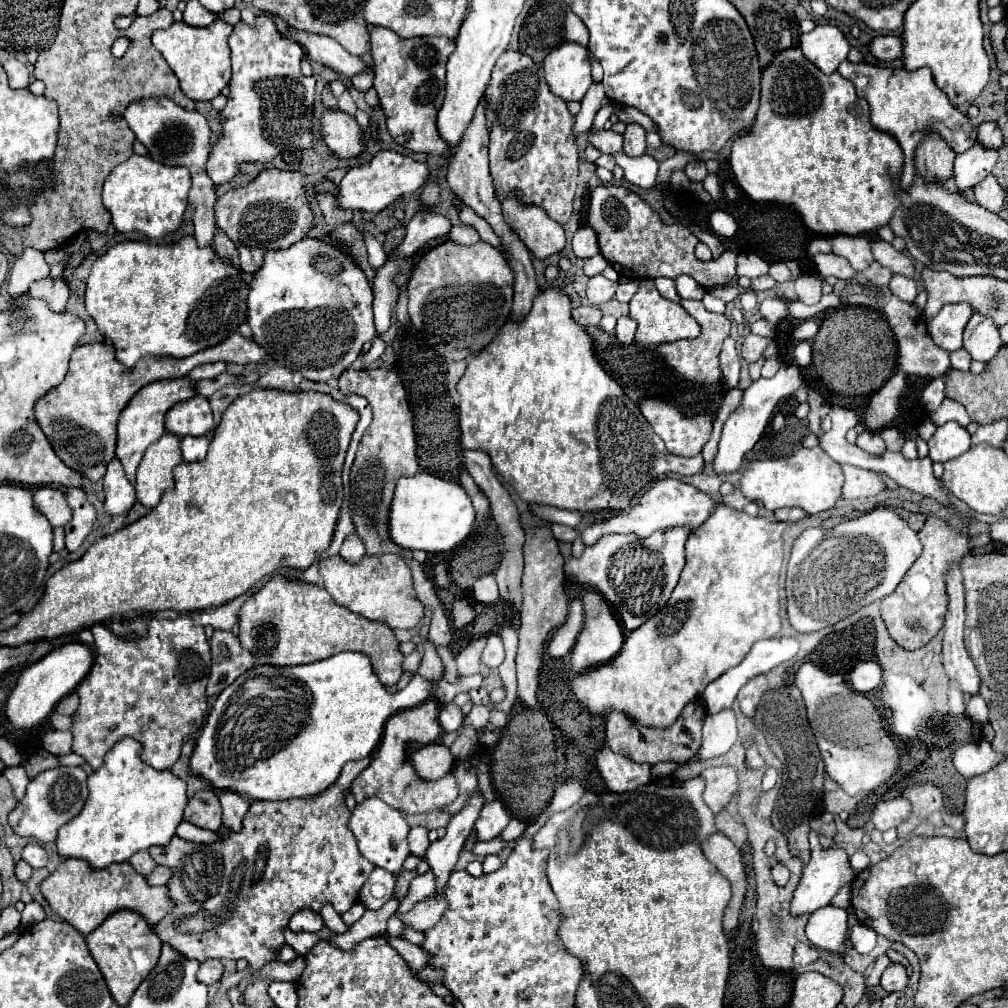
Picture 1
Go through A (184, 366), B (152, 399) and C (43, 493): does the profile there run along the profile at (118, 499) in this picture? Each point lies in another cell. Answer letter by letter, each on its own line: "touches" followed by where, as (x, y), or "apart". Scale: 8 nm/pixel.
A: touches (106, 468)
B: touches (124, 471)
C: apart

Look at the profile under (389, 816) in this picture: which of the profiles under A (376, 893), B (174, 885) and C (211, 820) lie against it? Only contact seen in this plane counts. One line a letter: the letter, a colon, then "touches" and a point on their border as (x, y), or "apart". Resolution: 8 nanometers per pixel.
A: touches (385, 870)
B: touches (357, 843)
C: apart

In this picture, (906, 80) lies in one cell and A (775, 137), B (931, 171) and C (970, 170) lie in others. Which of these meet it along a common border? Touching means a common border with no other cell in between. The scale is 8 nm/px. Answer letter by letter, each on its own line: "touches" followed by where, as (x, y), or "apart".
A: touches (872, 123)
B: touches (920, 141)
C: touches (967, 148)

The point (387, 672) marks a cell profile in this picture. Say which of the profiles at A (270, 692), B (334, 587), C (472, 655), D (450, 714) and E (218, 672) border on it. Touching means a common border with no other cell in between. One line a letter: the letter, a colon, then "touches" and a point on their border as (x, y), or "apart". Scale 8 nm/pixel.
A: touches (331, 656)
B: touches (354, 611)
C: apart
D: apart
E: touches (246, 649)

